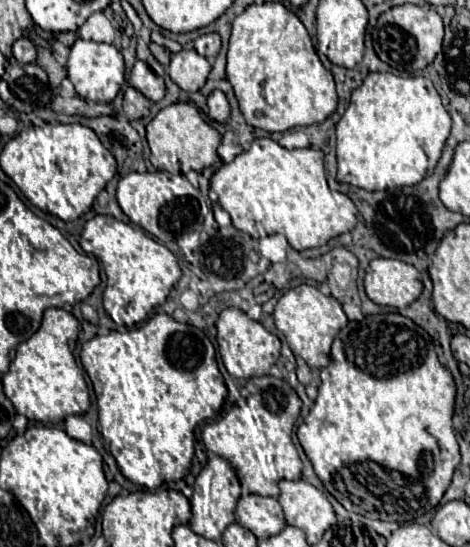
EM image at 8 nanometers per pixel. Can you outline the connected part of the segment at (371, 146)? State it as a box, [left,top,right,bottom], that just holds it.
[336,72,452,190]

